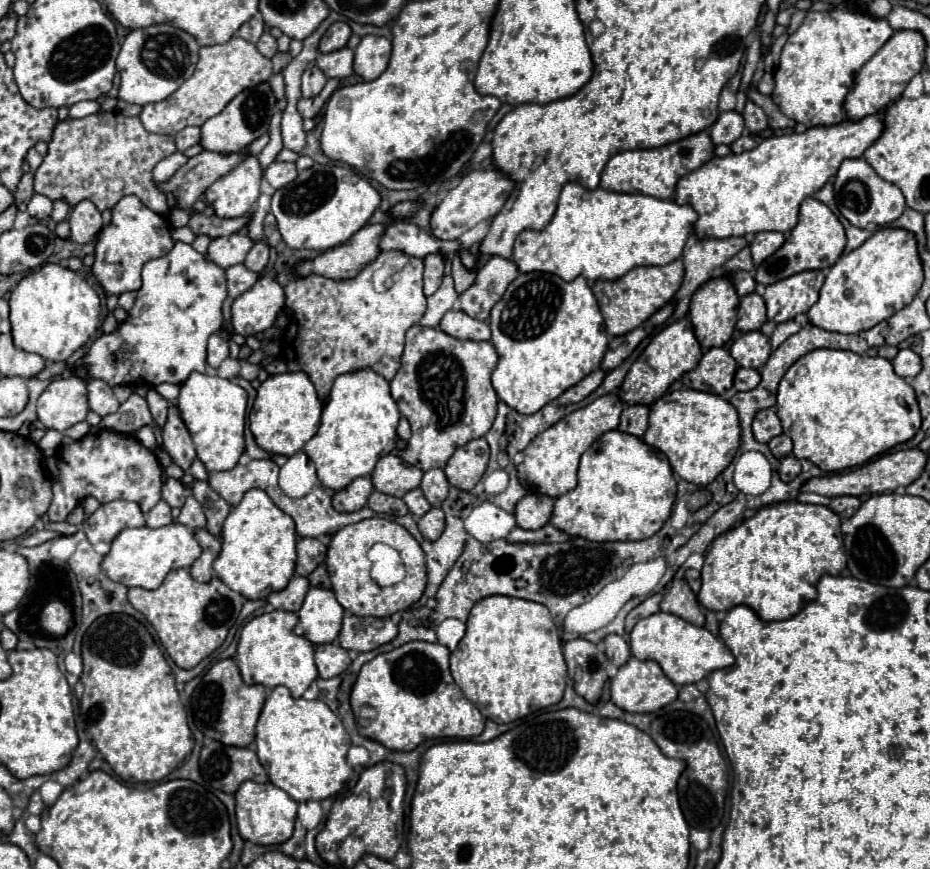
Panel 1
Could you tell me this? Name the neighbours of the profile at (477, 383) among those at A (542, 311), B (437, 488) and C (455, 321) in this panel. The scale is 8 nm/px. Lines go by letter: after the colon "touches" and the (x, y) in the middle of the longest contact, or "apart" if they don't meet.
A: touches (493, 370)
B: touches (433, 467)
C: touches (459, 338)

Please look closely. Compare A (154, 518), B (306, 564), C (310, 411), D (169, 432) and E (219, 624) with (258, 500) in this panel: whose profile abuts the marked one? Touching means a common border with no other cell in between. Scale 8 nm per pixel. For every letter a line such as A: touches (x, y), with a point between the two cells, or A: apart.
A: apart
B: touches (296, 555)
C: apart
D: apart
E: touches (230, 587)

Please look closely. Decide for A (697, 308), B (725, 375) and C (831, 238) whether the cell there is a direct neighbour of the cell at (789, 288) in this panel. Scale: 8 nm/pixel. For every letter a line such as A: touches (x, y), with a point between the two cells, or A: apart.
A: apart
B: apart
C: touches (795, 273)

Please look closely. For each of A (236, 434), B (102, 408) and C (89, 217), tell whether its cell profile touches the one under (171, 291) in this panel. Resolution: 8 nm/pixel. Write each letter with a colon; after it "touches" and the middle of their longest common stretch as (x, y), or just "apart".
A: touches (189, 375)
B: touches (103, 381)
C: apart

